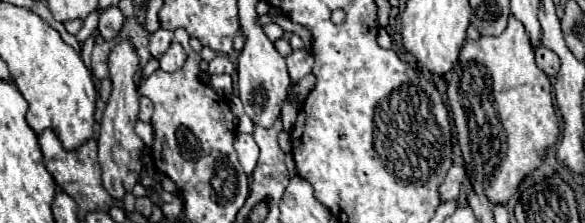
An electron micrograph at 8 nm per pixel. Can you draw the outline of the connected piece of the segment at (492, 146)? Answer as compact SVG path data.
M509 16L509 24L499 36L479 36L479 40L465 40L459 54L459 66L463 70L459 88L451 88L447 98L453 112L465 168L477 194L485 194L491 204L505 204L519 182L541 164L545 150L557 142L559 126L551 100L551 84L547 74L537 68L529 34L515 16Z

